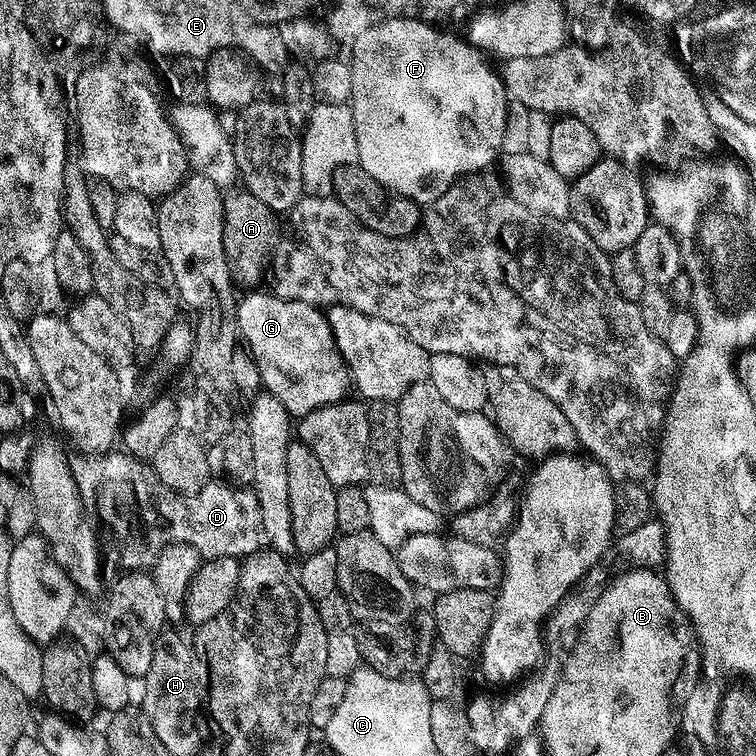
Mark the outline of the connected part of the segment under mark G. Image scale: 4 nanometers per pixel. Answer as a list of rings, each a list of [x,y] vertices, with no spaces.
[[[257,291],[255,294],[248,294],[248,296],[239,301],[236,306],[236,326],[239,332],[239,335],[242,337],[243,343],[244,340],[246,343],[247,351],[251,352],[253,360],[256,361],[256,368],[260,371],[260,382],[261,385],[270,393],[274,394],[274,398],[278,398],[278,402],[282,402],[282,406],[286,406],[288,415],[293,418],[299,418],[310,414],[314,411],[315,408],[321,408],[327,404],[339,404],[341,400],[345,399],[350,392],[350,377],[348,374],[348,367],[344,365],[344,359],[340,357],[340,351],[336,345],[336,339],[334,334],[330,330],[328,325],[328,317],[323,311],[315,304],[307,304],[301,300],[283,300],[278,298],[274,294],[269,294],[267,291],[260,292]]]

